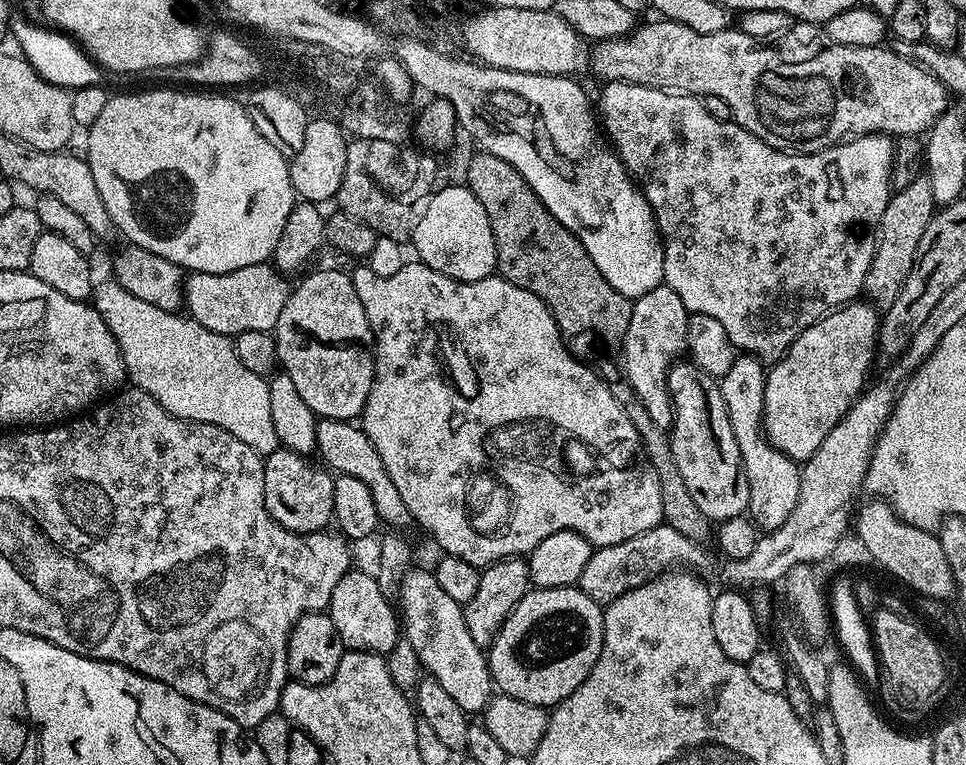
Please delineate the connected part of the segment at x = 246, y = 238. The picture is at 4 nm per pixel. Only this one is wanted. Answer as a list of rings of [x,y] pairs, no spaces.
[[[166,86],[166,87],[168,87],[168,88],[152,88],[152,89],[150,89],[150,90],[149,90],[149,92],[128,92],[128,93],[126,93],[126,94],[125,94],[125,96],[116,96],[116,95],[113,95],[113,96],[112,96],[112,97],[111,97],[111,98],[110,98],[110,99],[109,99],[109,100],[108,100],[108,101],[107,101],[107,102],[106,102],[106,107],[105,107],[105,108],[104,108],[104,109],[103,109],[103,110],[102,110],[102,115],[101,115],[101,116],[100,116],[100,117],[98,117],[98,118],[97,118],[97,119],[96,119],[96,121],[94,121],[94,123],[93,123],[93,124],[92,124],[92,127],[91,127],[91,128],[89,128],[89,129],[87,129],[87,132],[86,132],[86,136],[88,136],[88,152],[87,152],[87,151],[86,151],[86,159],[87,159],[87,161],[88,161],[88,165],[89,165],[89,166],[90,166],[90,174],[94,174],[94,183],[96,183],[96,184],[97,184],[97,186],[98,186],[98,194],[102,194],[102,202],[106,202],[106,210],[110,210],[110,218],[111,218],[111,219],[112,219],[112,221],[113,221],[113,222],[114,222],[114,226],[115,226],[115,227],[116,227],[116,230],[117,230],[117,233],[119,233],[119,235],[120,235],[120,236],[121,236],[121,237],[122,237],[122,236],[123,236],[123,235],[124,235],[124,236],[125,236],[125,238],[126,238],[126,239],[125,239],[125,241],[127,241],[127,243],[128,243],[128,244],[136,244],[136,245],[137,245],[137,246],[139,246],[139,247],[140,247],[140,248],[145,248],[145,249],[146,249],[146,250],[150,250],[150,251],[151,251],[151,252],[153,252],[153,253],[154,253],[154,254],[158,254],[158,255],[159,255],[159,256],[161,256],[161,257],[162,257],[162,258],[166,258],[166,259],[167,259],[167,260],[169,260],[169,261],[170,261],[170,262],[174,262],[174,263],[175,263],[175,264],[176,264],[176,265],[177,265],[177,266],[178,266],[178,267],[179,267],[179,268],[183,268],[183,269],[185,269],[185,270],[187,270],[187,271],[188,271],[188,272],[189,272],[189,273],[194,273],[194,272],[205,272],[205,273],[206,273],[206,274],[226,274],[226,273],[227,273],[227,272],[233,272],[233,271],[234,271],[234,270],[242,270],[242,266],[254,266],[254,265],[255,265],[255,264],[263,264],[263,263],[265,263],[265,262],[268,262],[268,261],[271,261],[271,260],[272,260],[272,252],[273,252],[273,250],[275,250],[275,248],[276,248],[276,247],[277,247],[277,246],[278,246],[278,238],[282,238],[282,226],[286,226],[286,218],[290,218],[290,210],[291,210],[291,209],[292,209],[292,208],[293,208],[293,206],[295,206],[295,204],[296,204],[296,203],[297,203],[297,202],[298,202],[298,197],[297,197],[297,194],[296,194],[296,192],[295,192],[295,190],[294,190],[294,189],[293,189],[293,188],[292,188],[292,183],[291,183],[291,182],[290,182],[290,170],[289,170],[289,169],[288,169],[288,160],[287,160],[287,159],[286,159],[286,157],[284,157],[284,156],[283,156],[283,155],[282,155],[282,154],[278,154],[278,150],[274,150],[274,146],[270,146],[270,142],[266,142],[266,138],[262,138],[262,134],[258,134],[258,130],[257,130],[257,129],[256,129],[256,127],[255,127],[255,126],[254,126],[254,122],[253,122],[253,121],[252,121],[252,119],[251,119],[251,118],[250,118],[250,114],[249,114],[249,113],[248,113],[248,109],[247,109],[247,107],[245,107],[245,105],[244,105],[244,104],[243,104],[243,103],[241,103],[241,101],[240,101],[240,104],[239,104],[239,102],[238,102],[238,101],[236,101],[236,100],[231,100],[231,98],[230,98],[230,97],[228,97],[228,96],[211,96],[211,94],[213,94],[213,93],[212,93],[212,92],[211,92],[211,91],[208,91],[208,90],[204,90],[204,91],[200,91],[200,90],[186,90],[186,91],[190,91],[190,92],[175,92],[175,90],[177,90],[177,89],[176,89],[176,88],[175,88],[175,87],[172,87],[172,86]]]

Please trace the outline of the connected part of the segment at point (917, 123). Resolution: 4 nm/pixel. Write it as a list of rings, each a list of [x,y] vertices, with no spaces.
[[[663,18],[653,19],[653,24],[644,24],[641,23],[639,26],[632,29],[628,35],[623,36],[622,38],[614,38],[613,40],[601,40],[599,43],[595,45],[596,49],[591,49],[590,52],[590,68],[593,68],[594,71],[597,72],[598,75],[601,76],[601,81],[607,82],[610,80],[625,80],[626,82],[630,82],[631,84],[641,84],[642,86],[650,86],[651,88],[667,88],[673,92],[683,92],[685,94],[691,94],[697,98],[702,96],[713,96],[714,98],[723,98],[728,105],[730,105],[730,110],[732,111],[732,120],[735,123],[741,124],[747,132],[750,134],[754,134],[758,138],[762,138],[762,142],[766,142],[770,146],[774,146],[778,150],[782,150],[783,152],[817,152],[818,150],[826,150],[830,146],[834,146],[835,144],[841,143],[845,139],[845,137],[851,138],[854,136],[869,136],[872,132],[879,132],[885,136],[890,137],[898,137],[898,136],[915,136],[917,134],[927,133],[928,129],[935,124],[936,120],[939,116],[941,116],[945,110],[948,109],[950,103],[950,93],[947,88],[942,86],[942,82],[938,82],[938,78],[934,78],[932,75],[926,71],[925,68],[920,67],[920,65],[916,64],[912,60],[907,60],[906,58],[902,58],[888,46],[877,46],[875,48],[867,48],[866,46],[842,46],[838,42],[834,42],[829,38],[827,31],[819,24],[805,24],[803,22],[793,23],[791,26],[792,29],[789,32],[784,32],[780,37],[777,38],[773,44],[756,44],[756,40],[751,36],[748,32],[735,32],[732,26],[726,27],[720,32],[715,32],[714,34],[698,34],[698,30],[690,30],[690,26],[682,26],[678,22],[674,22],[673,20],[666,20]]]

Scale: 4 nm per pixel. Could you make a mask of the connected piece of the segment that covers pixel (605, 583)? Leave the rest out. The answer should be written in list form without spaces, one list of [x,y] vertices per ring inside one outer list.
[[[662,523],[654,526],[654,530],[646,530],[646,534],[634,534],[634,538],[626,538],[626,542],[595,549],[590,562],[586,562],[582,570],[578,586],[590,594],[594,602],[606,606],[611,600],[622,598],[622,594],[656,579],[663,572],[673,571],[677,566],[704,574],[712,564],[711,558],[704,552],[707,551],[701,545],[690,542],[690,538],[682,538],[678,530]]]

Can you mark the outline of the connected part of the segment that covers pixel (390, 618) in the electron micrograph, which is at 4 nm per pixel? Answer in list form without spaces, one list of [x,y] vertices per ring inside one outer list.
[[[349,570],[342,578],[338,578],[338,586],[334,586],[334,594],[330,594],[330,602],[326,609],[328,617],[334,622],[334,630],[338,630],[338,638],[345,649],[350,652],[373,652],[382,657],[394,650],[394,646],[402,638],[402,624],[398,619],[397,609],[390,601],[389,593],[380,588],[380,581],[368,572]]]

